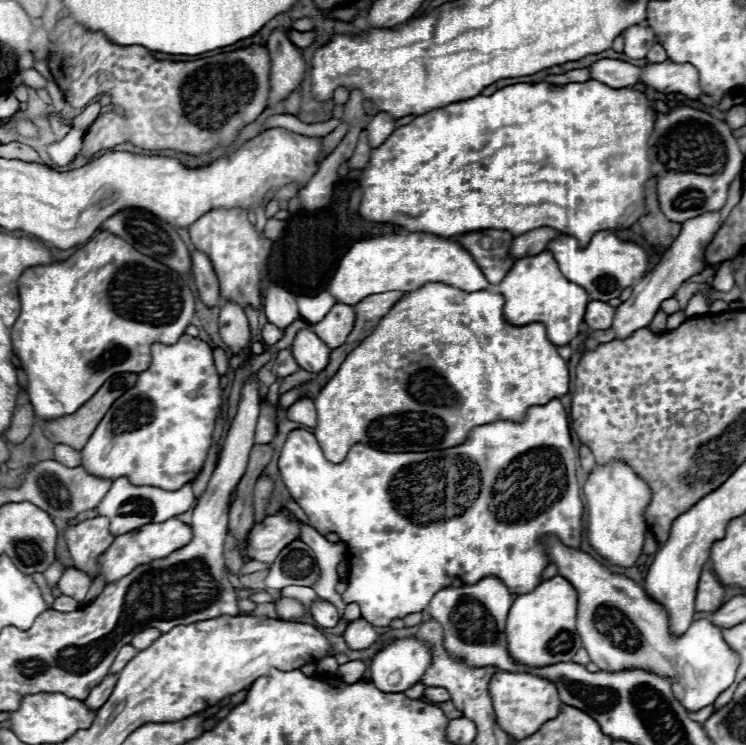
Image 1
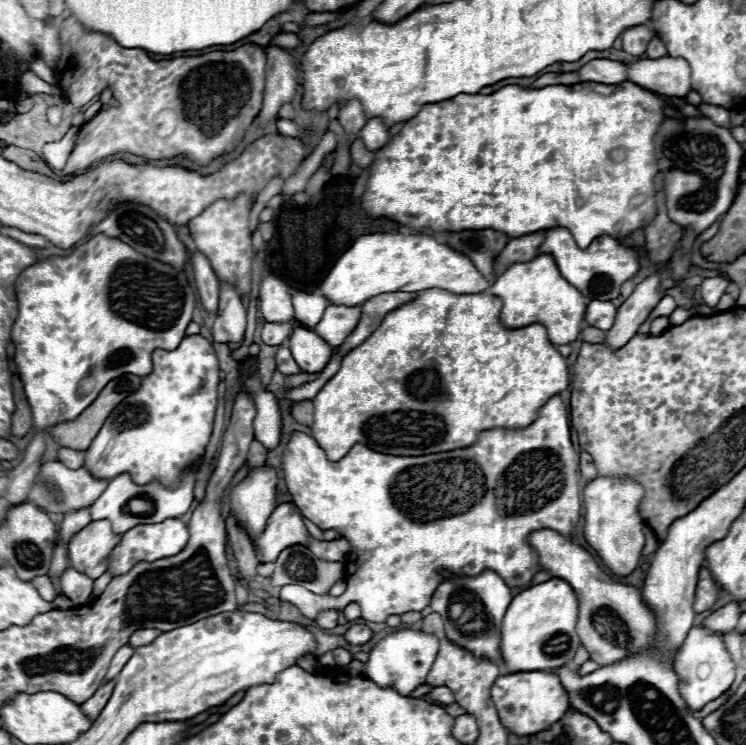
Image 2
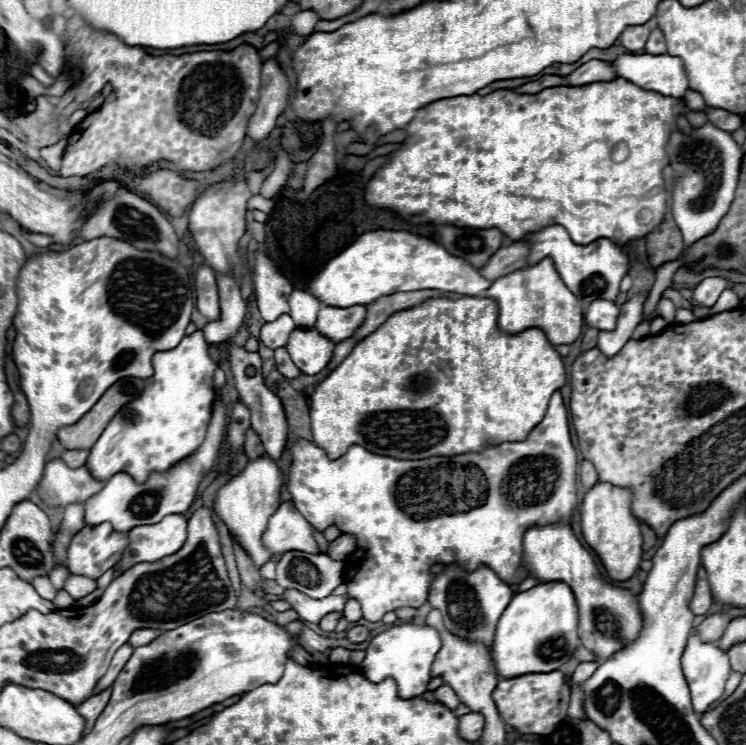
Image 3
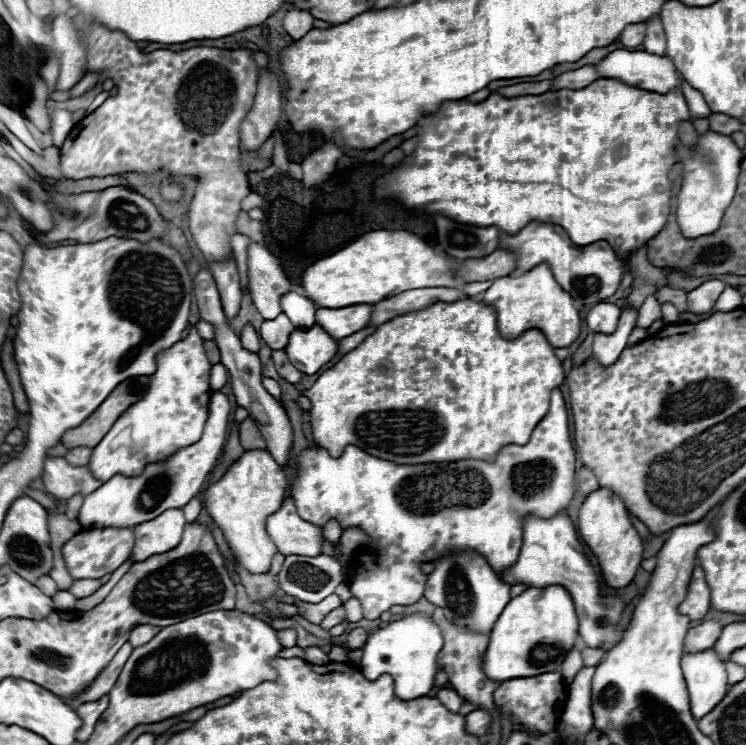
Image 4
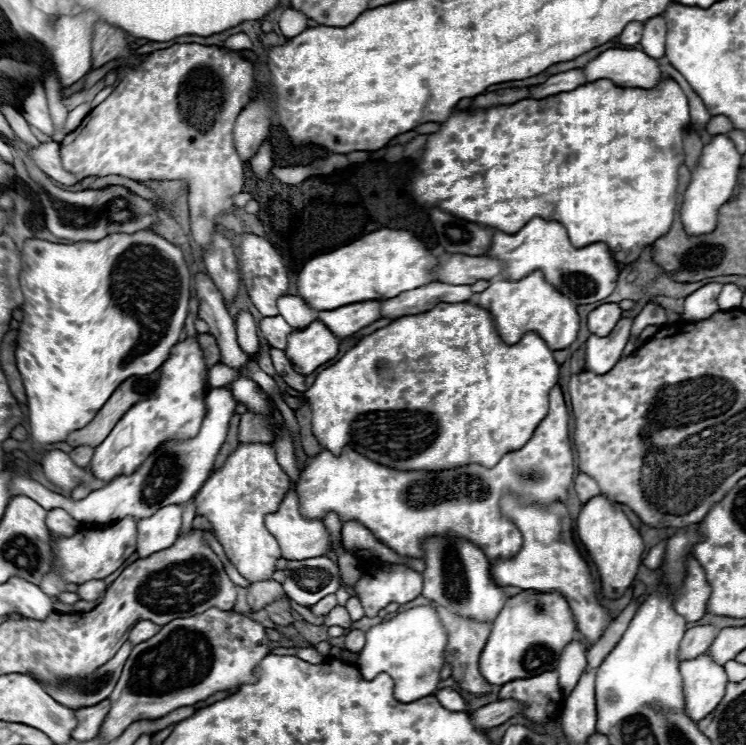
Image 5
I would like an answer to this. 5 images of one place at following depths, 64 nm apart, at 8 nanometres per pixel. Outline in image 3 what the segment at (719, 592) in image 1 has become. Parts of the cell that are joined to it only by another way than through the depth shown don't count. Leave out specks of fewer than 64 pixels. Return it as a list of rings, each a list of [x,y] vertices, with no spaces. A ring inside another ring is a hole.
[[[700,568],[698,570],[698,580],[696,580],[696,588],[694,588],[694,598],[690,602],[690,610],[700,616],[700,614],[706,614],[708,608],[712,606],[714,602],[714,596],[712,596],[712,588],[708,584],[708,576],[706,576],[706,570]]]

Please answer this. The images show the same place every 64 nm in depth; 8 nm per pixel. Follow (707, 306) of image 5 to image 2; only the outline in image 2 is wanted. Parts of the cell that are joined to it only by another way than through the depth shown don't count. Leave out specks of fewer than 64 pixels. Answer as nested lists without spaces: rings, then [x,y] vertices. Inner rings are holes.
[[[716,276],[716,278],[706,278],[702,284],[700,284],[700,296],[702,296],[702,300],[706,302],[706,306],[710,306],[710,308],[716,308],[716,304],[720,302],[720,296],[724,294],[724,290],[728,288],[728,284],[730,284],[730,280],[728,278],[720,278],[720,276]]]

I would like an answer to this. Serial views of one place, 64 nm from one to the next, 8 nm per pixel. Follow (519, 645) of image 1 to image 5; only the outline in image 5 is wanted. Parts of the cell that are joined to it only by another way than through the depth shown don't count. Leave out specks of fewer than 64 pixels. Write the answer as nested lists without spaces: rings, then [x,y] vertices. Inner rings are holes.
[[[524,590],[504,604],[498,618],[492,622],[490,638],[480,656],[482,676],[502,686],[510,680],[532,678],[542,672],[556,670],[562,650],[576,638],[576,622],[566,598],[560,592]]]

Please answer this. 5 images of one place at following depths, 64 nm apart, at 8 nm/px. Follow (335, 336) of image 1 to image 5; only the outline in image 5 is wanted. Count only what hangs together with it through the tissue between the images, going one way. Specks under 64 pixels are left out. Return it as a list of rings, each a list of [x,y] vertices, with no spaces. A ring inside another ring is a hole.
[[[368,300],[368,302],[356,302],[342,308],[334,308],[334,310],[322,310],[318,312],[318,320],[326,324],[326,328],[334,332],[334,336],[348,338],[358,330],[376,322],[380,318],[378,312],[380,312],[380,302]]]

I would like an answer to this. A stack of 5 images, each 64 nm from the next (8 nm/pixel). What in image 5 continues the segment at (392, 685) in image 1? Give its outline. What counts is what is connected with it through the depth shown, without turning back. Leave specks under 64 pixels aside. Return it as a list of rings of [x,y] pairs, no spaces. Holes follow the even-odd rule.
[[[418,606],[398,612],[392,620],[372,626],[366,632],[366,646],[360,650],[358,668],[366,680],[374,680],[380,672],[394,678],[394,696],[400,702],[414,702],[436,692],[440,670],[444,666],[442,652],[446,646],[446,632],[438,620],[434,606]]]

